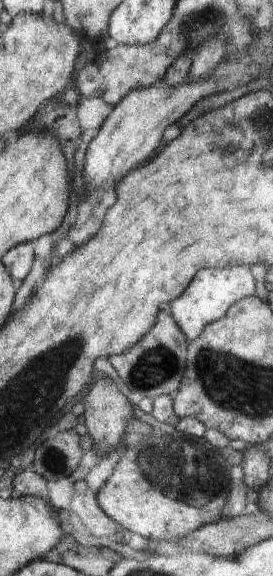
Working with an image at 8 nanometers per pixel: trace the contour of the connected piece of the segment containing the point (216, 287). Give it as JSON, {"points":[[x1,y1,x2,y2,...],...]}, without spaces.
{"points":[[236,266,230,270,202,270,202,274,194,278,194,286,190,286,186,294,181,294,171,302,171,313,178,326,186,333,186,338,192,342,206,325,224,317,235,303,246,296,254,296,254,278,248,268]]}

